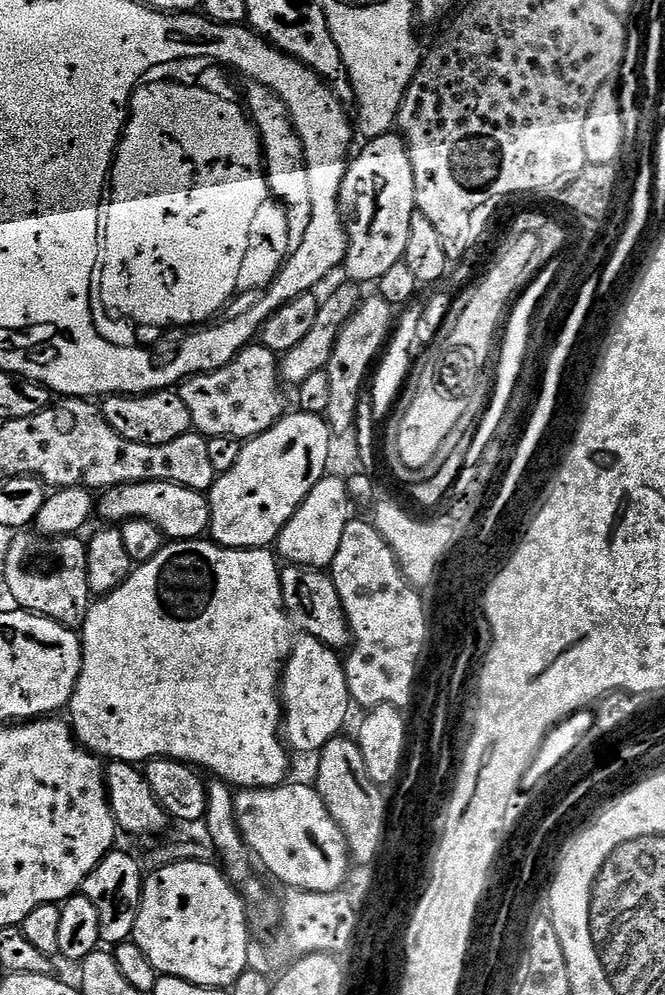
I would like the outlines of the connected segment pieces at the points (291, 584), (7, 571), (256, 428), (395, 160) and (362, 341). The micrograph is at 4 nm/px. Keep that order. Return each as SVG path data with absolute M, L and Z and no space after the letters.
M288 566L280 573L280 585L285 609L293 625L303 635L318 638L318 642L333 650L347 649L351 645L352 631L344 613L342 598L338 598L338 590L327 571Z
M16 534L8 553L4 556L4 580L8 583L8 592L17 609L33 612L39 616L50 618L62 626L73 630L83 629L86 622L86 614L90 607L90 593L88 590L88 579L86 578L86 554L88 553L87 543L80 536L47 537L39 534L24 536L28 534Z
M259 342L249 344L218 370L189 376L178 388L195 431L205 438L229 436L241 442L270 430L285 415L283 390L277 353Z
M395 131L382 134L367 141L360 153L351 157L346 174L340 180L340 214L344 230L348 234L348 253L344 256L343 271L348 271L347 279L357 285L375 285L396 264L403 261L406 242L410 242L410 222L417 212L414 170L410 166L410 154L404 145L404 137Z
M372 294L370 298L365 297L338 336L334 353L331 355L328 367L325 368L327 378L330 380L330 397L324 417L335 437L342 437L355 427L360 392L366 376L369 377L372 365L385 345L384 340L392 322L392 312L394 312L393 305L386 303L378 294Z

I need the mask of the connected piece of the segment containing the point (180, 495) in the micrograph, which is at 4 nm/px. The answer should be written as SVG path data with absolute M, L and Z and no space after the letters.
M146 482L145 484L120 484L109 488L98 500L98 516L104 522L149 520L162 530L169 541L199 540L208 532L210 506L205 493L178 486L174 482Z

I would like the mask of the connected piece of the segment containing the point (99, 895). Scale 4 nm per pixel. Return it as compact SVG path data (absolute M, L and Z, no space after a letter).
M113 850L98 862L98 866L84 879L82 894L94 902L98 910L100 939L105 945L115 946L132 939L132 931L138 918L140 899L144 893L145 873L140 873L141 861L128 852Z

